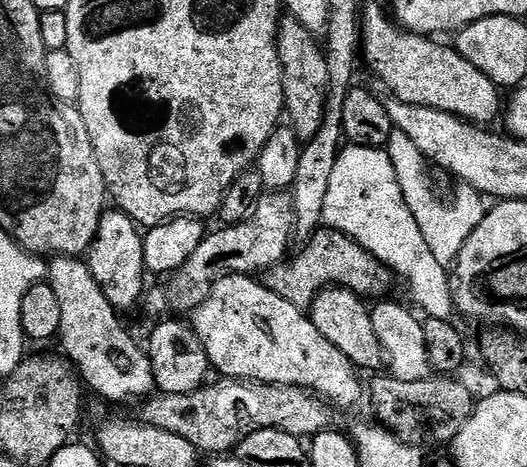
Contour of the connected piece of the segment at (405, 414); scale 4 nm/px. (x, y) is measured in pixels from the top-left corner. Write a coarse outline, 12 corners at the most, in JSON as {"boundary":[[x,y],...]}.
{"boundary":[[452,376],[370,386],[400,441],[451,443],[474,409]]}

